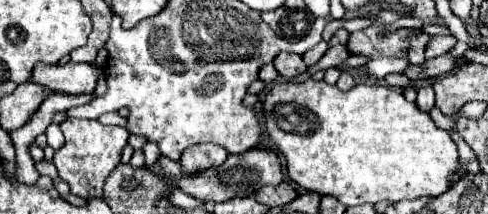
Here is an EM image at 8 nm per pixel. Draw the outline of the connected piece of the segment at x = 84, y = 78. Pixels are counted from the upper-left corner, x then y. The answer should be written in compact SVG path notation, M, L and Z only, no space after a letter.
M68 61L66 65L36 65L32 81L56 93L90 93L96 87L96 69L88 63Z

